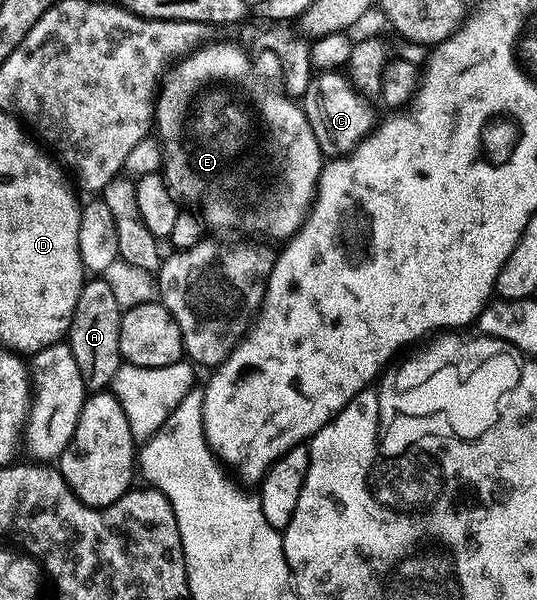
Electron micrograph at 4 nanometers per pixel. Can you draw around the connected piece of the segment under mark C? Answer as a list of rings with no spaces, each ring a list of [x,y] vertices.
[[[322,71],[311,80],[307,91],[300,98],[302,110],[316,135],[316,143],[330,155],[353,152],[375,128],[371,98],[358,91],[349,76],[342,71]]]

